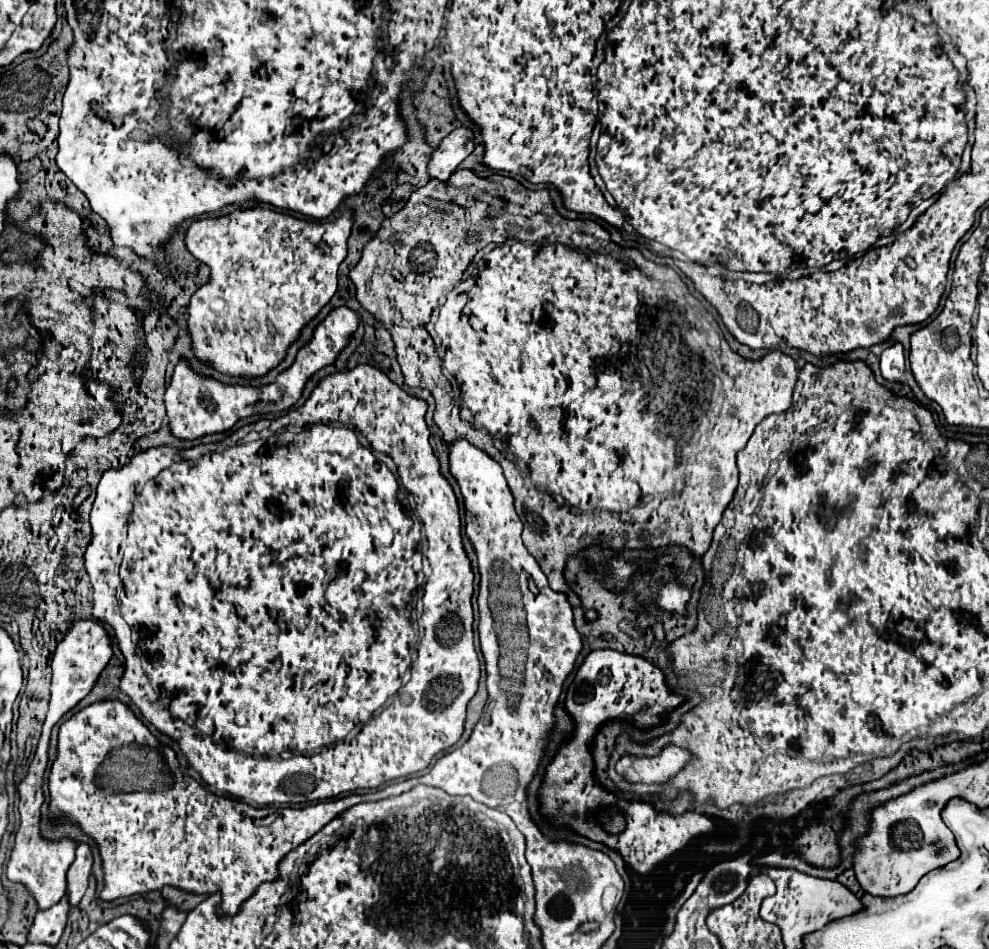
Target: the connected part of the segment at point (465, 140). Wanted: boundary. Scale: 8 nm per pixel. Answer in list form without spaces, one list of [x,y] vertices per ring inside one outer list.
[[[460,126],[452,130],[430,156],[428,176],[440,182],[446,182],[450,174],[458,168],[458,164],[472,152],[472,128]]]

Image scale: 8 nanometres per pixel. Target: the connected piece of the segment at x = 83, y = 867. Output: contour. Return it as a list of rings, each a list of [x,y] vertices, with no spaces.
[[[80,844],[76,848],[76,860],[72,862],[66,878],[66,898],[70,908],[78,906],[80,898],[84,896],[88,888],[88,878],[90,878],[90,866],[92,866],[92,852],[86,844]]]

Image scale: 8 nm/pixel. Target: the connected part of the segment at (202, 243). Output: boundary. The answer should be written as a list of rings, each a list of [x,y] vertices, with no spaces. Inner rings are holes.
[[[258,204],[250,210],[234,210],[226,216],[192,222],[186,230],[184,244],[196,260],[204,262],[212,270],[210,282],[198,288],[188,306],[188,332],[194,358],[204,366],[234,378],[262,378],[276,368],[284,360],[288,348],[300,338],[302,328],[314,320],[334,296],[336,274],[348,252],[346,242],[352,224],[352,210],[332,222],[320,224],[300,220],[287,212],[268,210]],[[208,324],[212,324],[210,338],[216,336],[216,344],[214,340],[208,340]]]

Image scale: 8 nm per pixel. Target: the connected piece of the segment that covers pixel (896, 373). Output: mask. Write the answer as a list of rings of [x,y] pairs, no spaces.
[[[892,344],[880,356],[880,372],[888,382],[900,382],[904,374],[904,348],[902,344]]]

